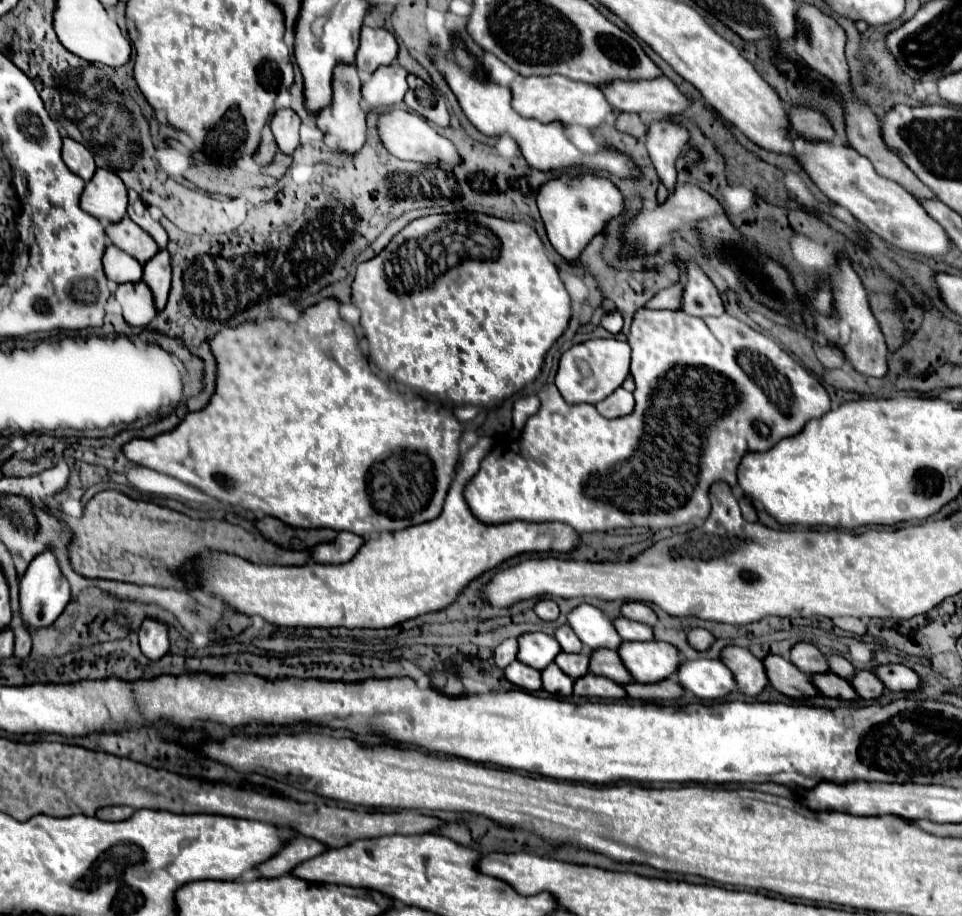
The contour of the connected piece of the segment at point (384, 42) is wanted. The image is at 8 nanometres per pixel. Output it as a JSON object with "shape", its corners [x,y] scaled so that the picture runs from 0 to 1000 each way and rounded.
{"shape":[[[376,29],[374,51],[370,58],[370,73],[380,80],[389,80],[395,71],[405,71],[412,64],[412,40],[401,32]]]}

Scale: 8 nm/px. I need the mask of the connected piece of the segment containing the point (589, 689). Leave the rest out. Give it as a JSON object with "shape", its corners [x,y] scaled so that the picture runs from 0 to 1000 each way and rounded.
{"shape":[[[611,735],[611,737],[603,739],[603,741],[599,741],[597,759],[622,761],[622,763],[649,763],[651,754],[649,754],[649,748],[638,746],[636,741]]]}

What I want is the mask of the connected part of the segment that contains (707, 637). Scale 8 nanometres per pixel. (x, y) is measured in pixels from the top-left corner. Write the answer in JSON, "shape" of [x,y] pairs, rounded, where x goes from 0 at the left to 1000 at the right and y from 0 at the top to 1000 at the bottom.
{"shape":[[[719,687],[719,689],[715,691],[715,702],[717,702],[723,711],[734,711],[734,709],[738,709],[742,700],[744,700],[742,693],[740,693],[738,689],[734,689],[734,687]]]}

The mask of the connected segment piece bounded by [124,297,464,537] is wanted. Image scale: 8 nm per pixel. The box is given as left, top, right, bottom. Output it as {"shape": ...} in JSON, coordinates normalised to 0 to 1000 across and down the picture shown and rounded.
{"shape":[[[347,324],[335,326],[333,331],[320,335],[308,353],[277,348],[277,350],[256,350],[245,357],[231,359],[222,370],[218,370],[218,381],[225,392],[225,425],[216,438],[216,444],[195,451],[187,464],[170,475],[162,475],[158,479],[137,479],[129,486],[129,495],[141,508],[160,512],[164,516],[179,519],[195,529],[208,534],[210,538],[239,551],[249,551],[260,558],[274,558],[301,575],[328,578],[341,575],[347,580],[364,580],[374,586],[385,586],[387,580],[416,580],[428,573],[437,573],[449,569],[457,562],[466,532],[470,527],[470,519],[476,510],[478,501],[478,479],[480,479],[480,462],[472,455],[470,447],[455,444],[451,440],[443,440],[441,436],[422,438],[416,427],[407,427],[401,416],[387,407],[383,390],[372,379],[370,361],[364,353],[360,353],[353,342],[353,329]]]}

